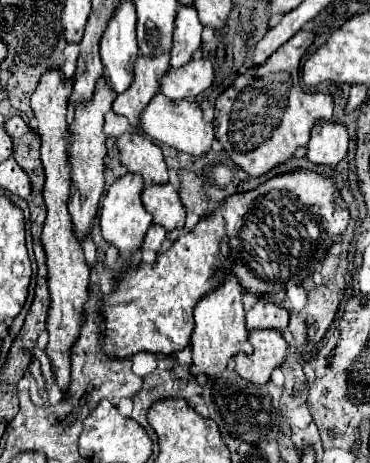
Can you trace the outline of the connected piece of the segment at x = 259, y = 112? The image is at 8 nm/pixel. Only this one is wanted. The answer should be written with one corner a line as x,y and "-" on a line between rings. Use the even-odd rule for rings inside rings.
300,29
266,63
248,69
216,99
216,139
224,145
232,161
252,177
260,177
278,163
288,161
302,145
308,145
306,157
312,163
338,165
348,153
348,127
330,121
332,95
306,93
300,85
300,59
314,39
316,29

